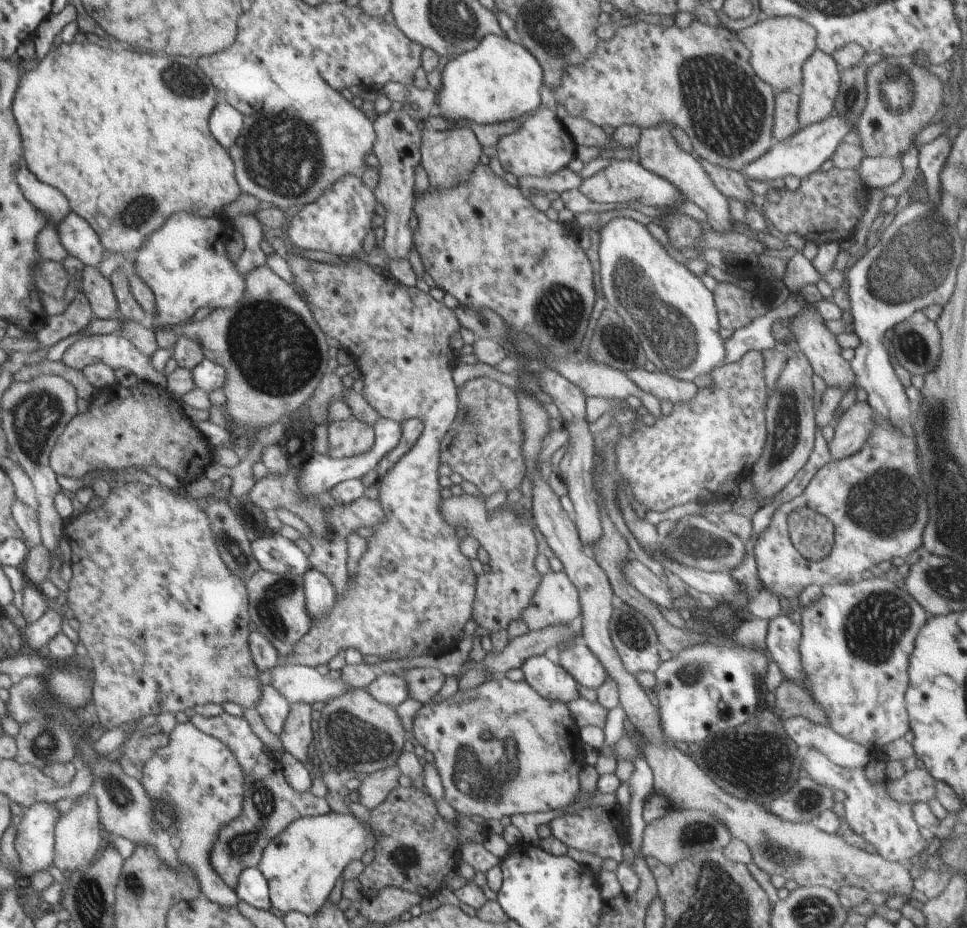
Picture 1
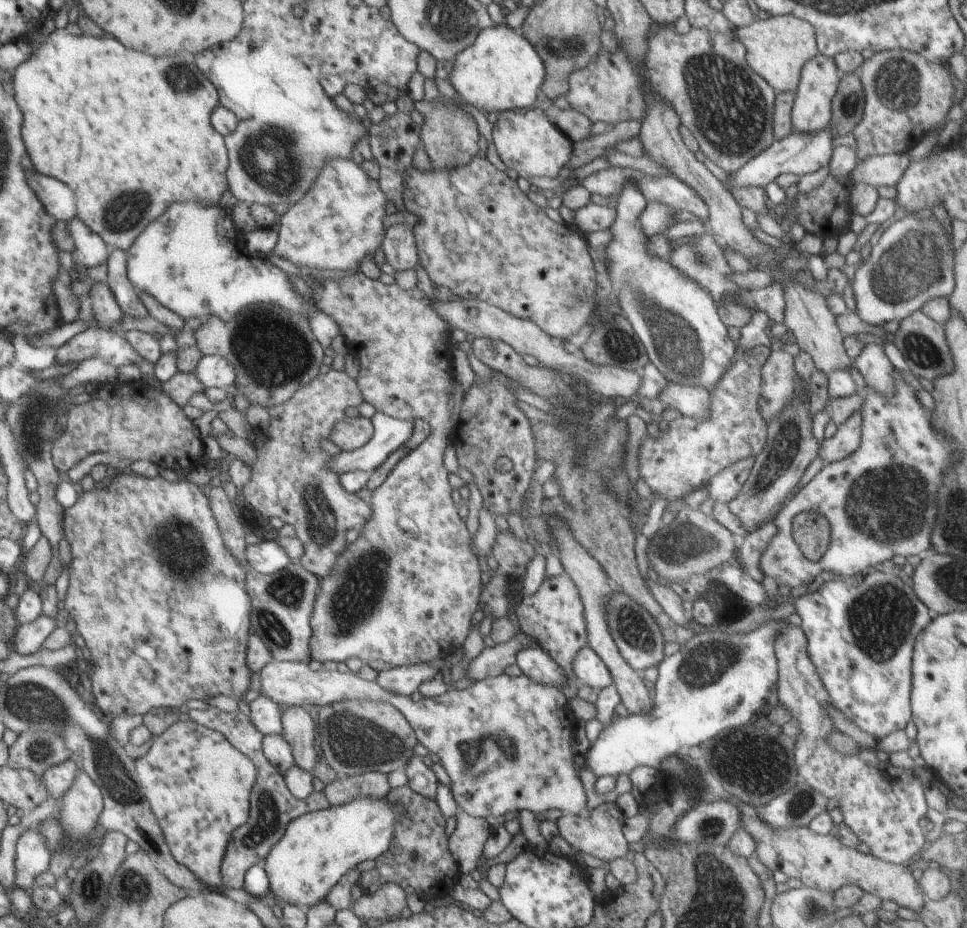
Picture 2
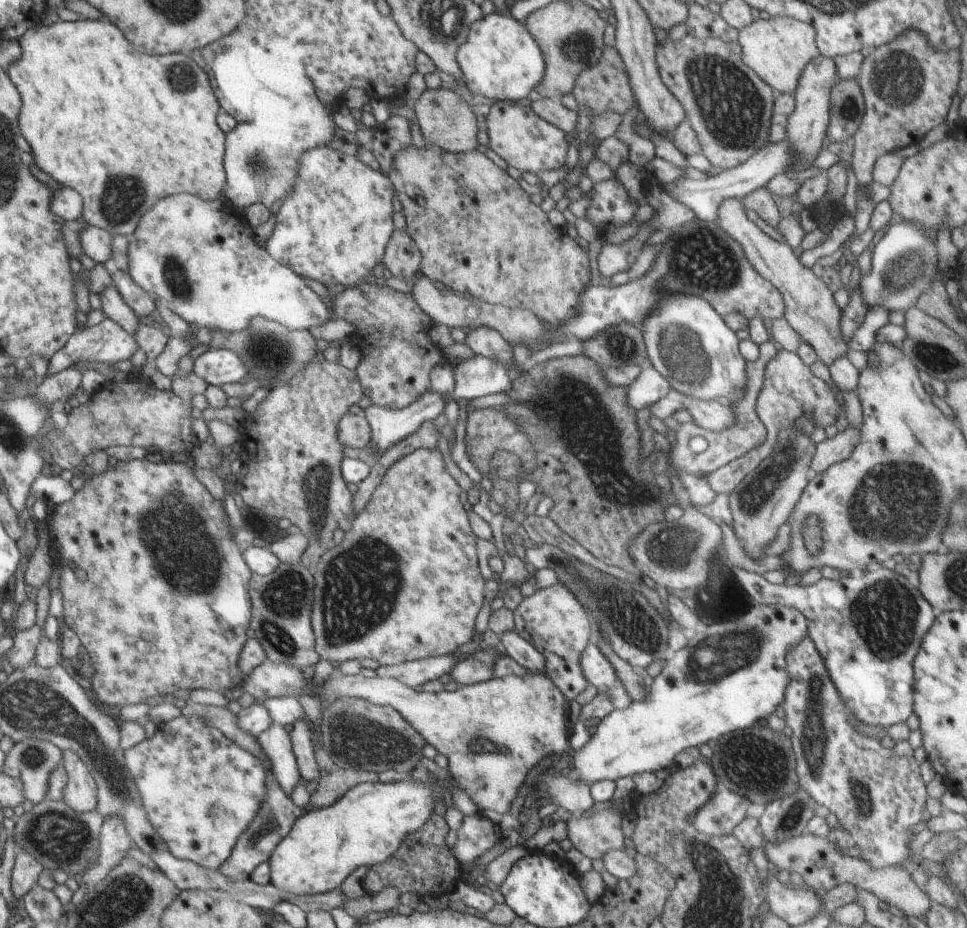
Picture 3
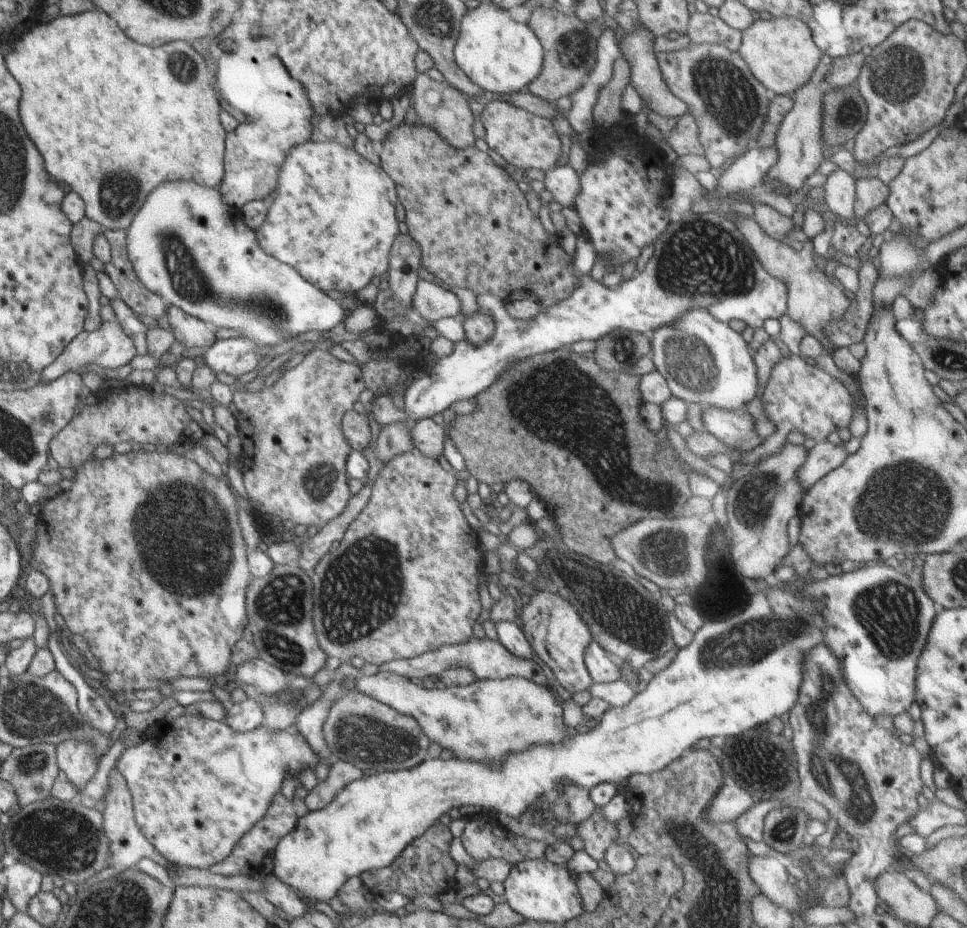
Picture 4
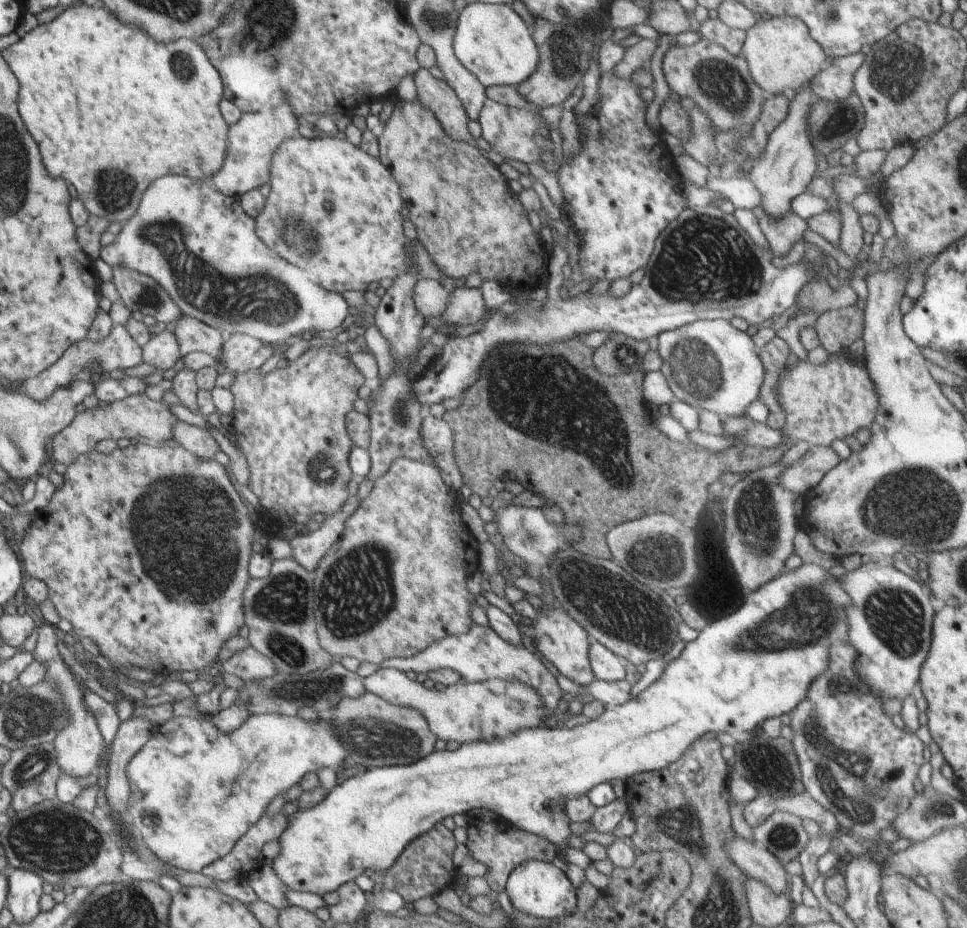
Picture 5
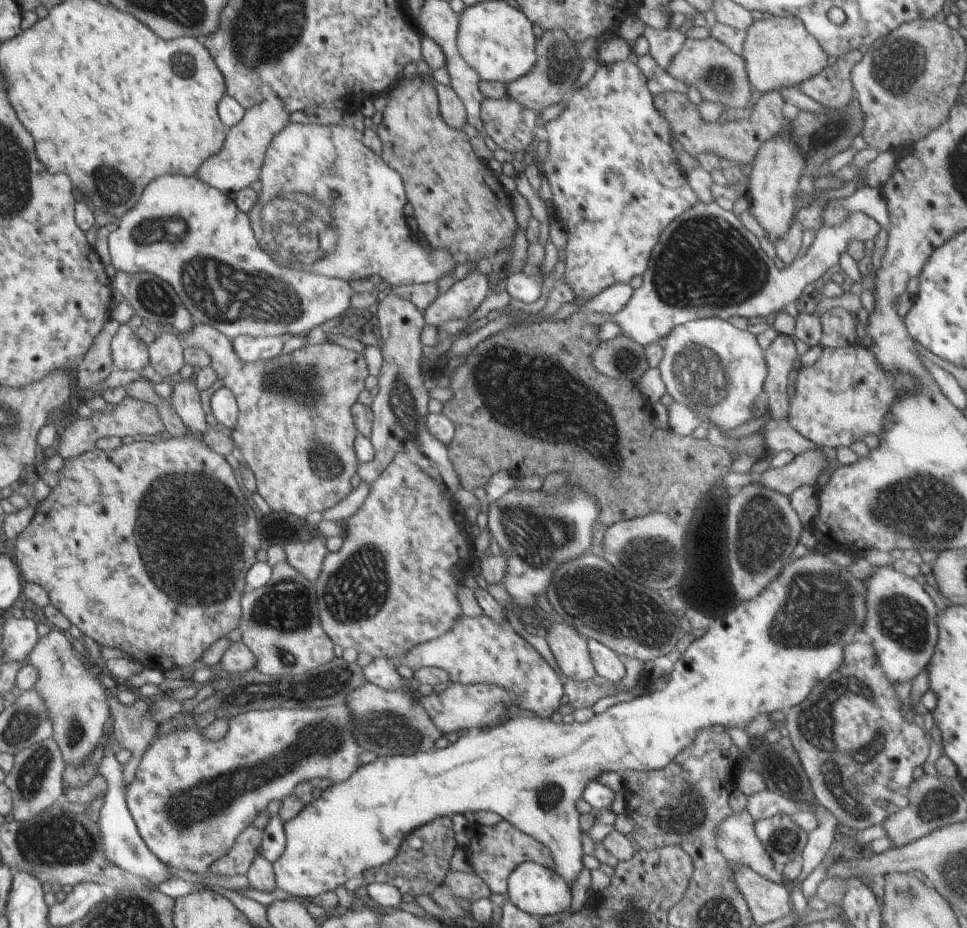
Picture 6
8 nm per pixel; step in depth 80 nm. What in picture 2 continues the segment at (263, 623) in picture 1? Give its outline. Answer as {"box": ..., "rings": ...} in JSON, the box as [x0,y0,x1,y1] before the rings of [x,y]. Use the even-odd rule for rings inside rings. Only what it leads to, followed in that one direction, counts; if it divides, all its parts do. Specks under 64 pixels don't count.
{"box":[247,562,319,663],"rings":[[[297,562],[286,566],[284,570],[278,570],[273,574],[260,574],[250,570],[247,574],[247,592],[251,599],[251,626],[254,628],[254,634],[258,636],[266,648],[270,650],[274,661],[292,661],[309,663],[310,656],[310,638],[312,638],[312,628],[310,624],[310,616],[312,616],[312,608],[315,597],[319,590],[319,578],[312,572],[302,568]]]}

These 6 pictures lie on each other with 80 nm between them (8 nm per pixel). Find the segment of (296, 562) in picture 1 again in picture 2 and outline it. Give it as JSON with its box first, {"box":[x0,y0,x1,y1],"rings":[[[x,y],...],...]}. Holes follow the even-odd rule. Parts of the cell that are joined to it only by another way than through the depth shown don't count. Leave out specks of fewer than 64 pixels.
{"box":[246,540,294,574],"rings":[[[264,540],[254,546],[248,545],[246,560],[248,572],[252,570],[260,574],[273,574],[294,563],[277,540]]]}

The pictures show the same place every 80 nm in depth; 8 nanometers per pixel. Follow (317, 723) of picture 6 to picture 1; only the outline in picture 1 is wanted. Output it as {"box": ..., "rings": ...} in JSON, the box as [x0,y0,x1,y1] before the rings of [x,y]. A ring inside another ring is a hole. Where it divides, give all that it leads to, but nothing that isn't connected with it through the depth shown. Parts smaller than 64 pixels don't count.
{"box":[141,720,243,907],"rings":[[[190,720],[177,723],[168,735],[169,743],[158,749],[143,768],[141,785],[154,805],[162,805],[174,813],[173,826],[168,828],[177,858],[193,871],[198,886],[208,900],[225,907],[236,907],[239,898],[209,863],[218,831],[241,815],[243,809],[243,772],[237,758],[219,739],[198,730]]]}

